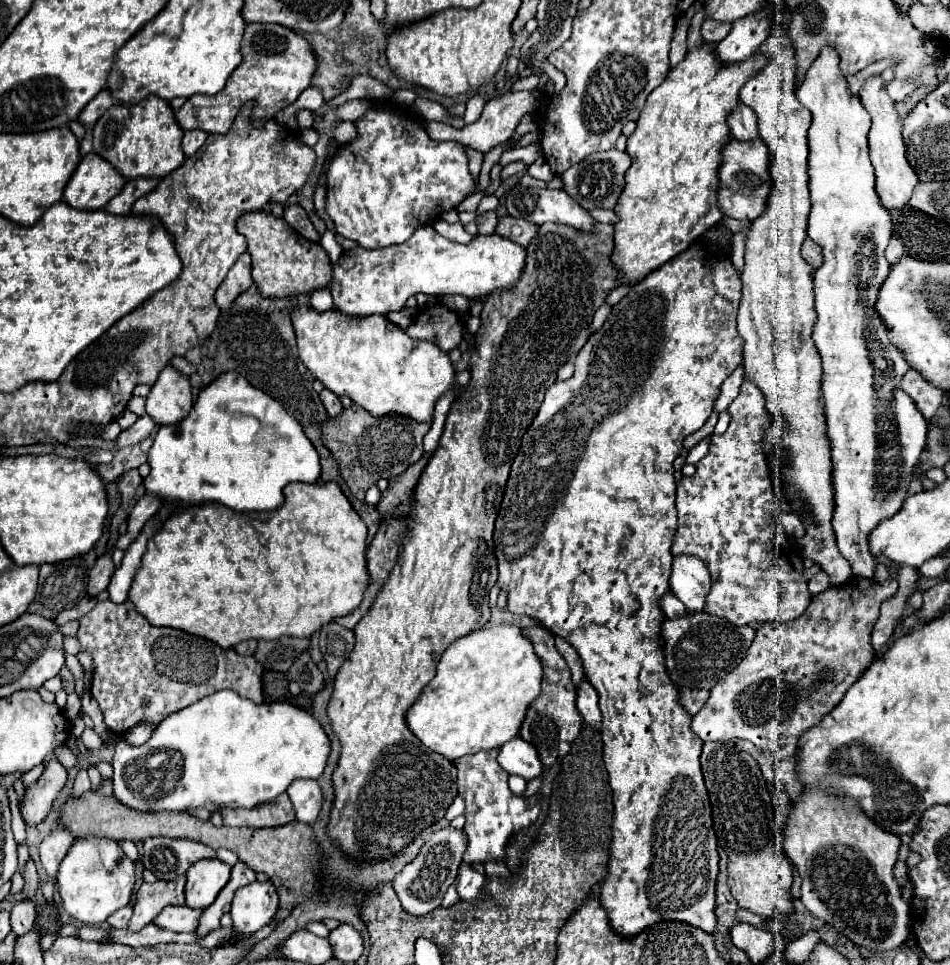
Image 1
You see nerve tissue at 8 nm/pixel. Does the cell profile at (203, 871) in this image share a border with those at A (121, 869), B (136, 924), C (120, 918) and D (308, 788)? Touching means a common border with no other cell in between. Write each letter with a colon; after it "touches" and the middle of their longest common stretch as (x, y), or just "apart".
A: apart
B: touches (184, 888)
C: apart
D: apart

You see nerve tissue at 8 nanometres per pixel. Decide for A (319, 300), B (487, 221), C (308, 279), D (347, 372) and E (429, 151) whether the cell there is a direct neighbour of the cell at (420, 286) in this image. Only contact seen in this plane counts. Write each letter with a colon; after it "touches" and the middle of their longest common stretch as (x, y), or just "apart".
A: touches (331, 295)
B: touches (486, 235)
C: touches (331, 274)
D: touches (357, 315)
E: touches (395, 244)

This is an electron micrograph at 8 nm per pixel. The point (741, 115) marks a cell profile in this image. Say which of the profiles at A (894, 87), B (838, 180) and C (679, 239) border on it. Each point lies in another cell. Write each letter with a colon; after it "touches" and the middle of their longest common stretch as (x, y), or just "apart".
A: apart
B: apart
C: touches (726, 119)

